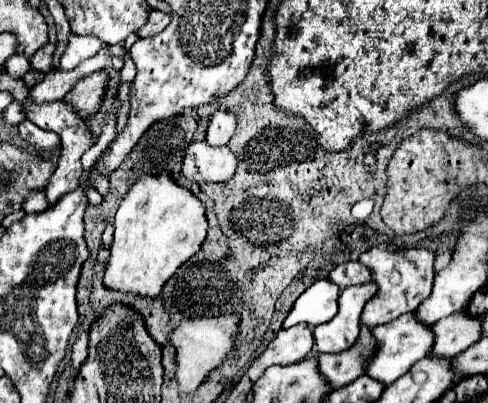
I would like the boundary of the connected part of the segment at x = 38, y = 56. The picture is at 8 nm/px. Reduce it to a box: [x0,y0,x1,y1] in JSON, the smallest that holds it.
[30,43,55,73]

